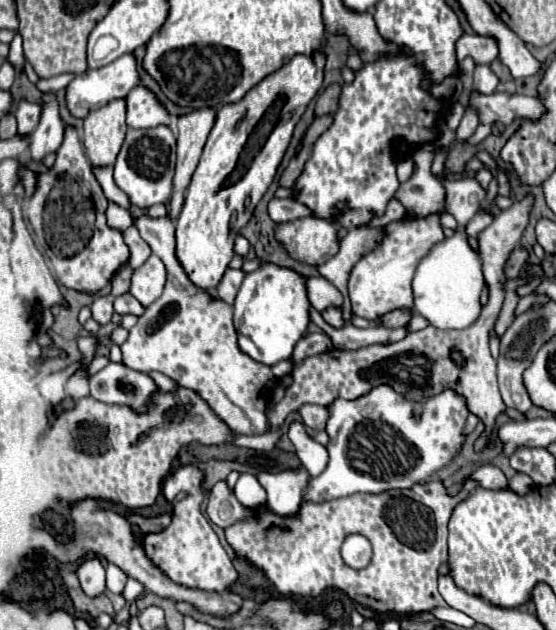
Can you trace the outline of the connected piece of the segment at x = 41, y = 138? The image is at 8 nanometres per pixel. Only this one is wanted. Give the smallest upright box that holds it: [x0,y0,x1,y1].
[30,94,66,164]

